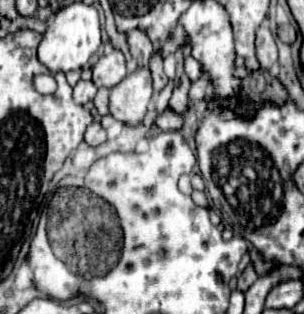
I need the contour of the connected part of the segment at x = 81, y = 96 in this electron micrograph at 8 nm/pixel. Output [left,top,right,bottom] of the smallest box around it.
[73,81,97,105]

